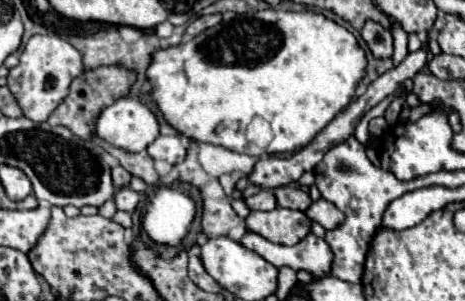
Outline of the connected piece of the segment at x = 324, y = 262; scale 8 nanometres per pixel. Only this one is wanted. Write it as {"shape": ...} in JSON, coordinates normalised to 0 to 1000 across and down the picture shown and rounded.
{"shape":[[[527,774],[527,787],[518,794],[518,814],[548,834],[596,894],[604,887],[626,887],[634,900],[656,894],[677,927],[712,914],[712,880],[720,847],[703,814],[703,801],[677,787],[673,774],[652,787],[634,821],[591,814],[591,807],[578,807],[574,794],[561,794],[561,781]]]}

